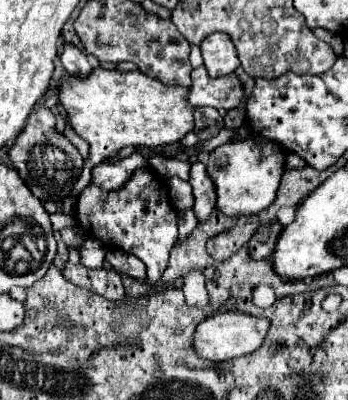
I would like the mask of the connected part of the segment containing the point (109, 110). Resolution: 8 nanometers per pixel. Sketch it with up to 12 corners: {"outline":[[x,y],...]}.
{"outline":[[139,70],[63,78],[59,102],[93,167],[193,132],[189,88]]}

